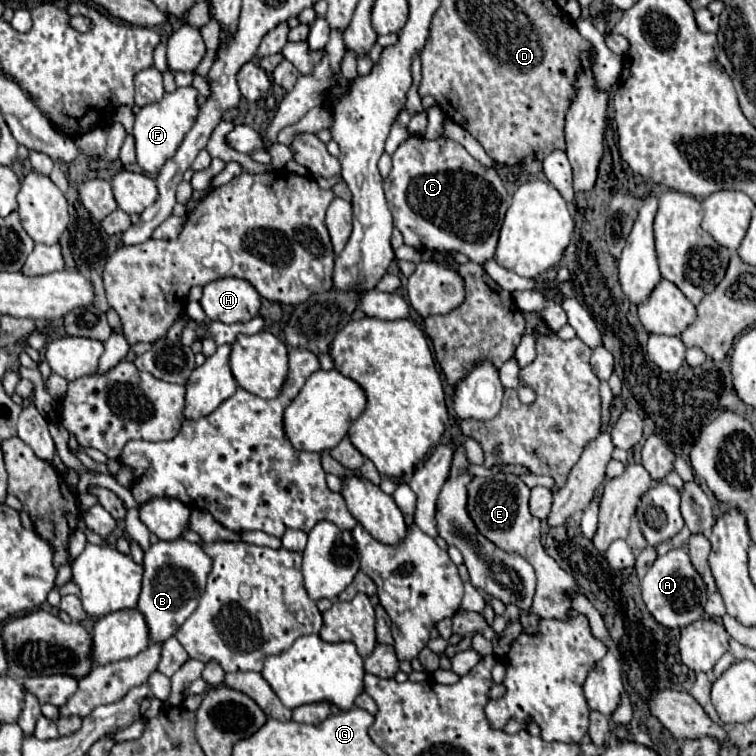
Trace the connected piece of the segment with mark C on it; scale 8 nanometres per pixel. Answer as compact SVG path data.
M410 136L392 154L392 170L388 174L388 180L384 180L384 194L394 216L394 226L404 236L404 244L416 248L418 252L426 248L462 252L476 264L484 264L484 260L494 256L498 232L508 208L508 192L496 170L484 168L480 162L476 162L462 144L446 136L440 136L434 142Z

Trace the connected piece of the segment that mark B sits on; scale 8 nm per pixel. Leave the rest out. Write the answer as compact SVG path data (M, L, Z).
M176 540L174 544L170 542L156 542L152 548L144 554L144 574L142 574L142 592L138 600L138 610L146 616L146 624L150 628L150 640L152 644L164 642L170 636L176 634L176 630L182 626L182 622L196 610L200 594L206 588L206 578L212 568L212 560L204 554L204 550L198 544L186 542L186 540Z

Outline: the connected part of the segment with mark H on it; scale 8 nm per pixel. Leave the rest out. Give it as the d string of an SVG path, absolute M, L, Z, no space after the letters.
M220 278L204 286L200 306L208 320L238 324L258 316L260 296L256 288L242 278Z

